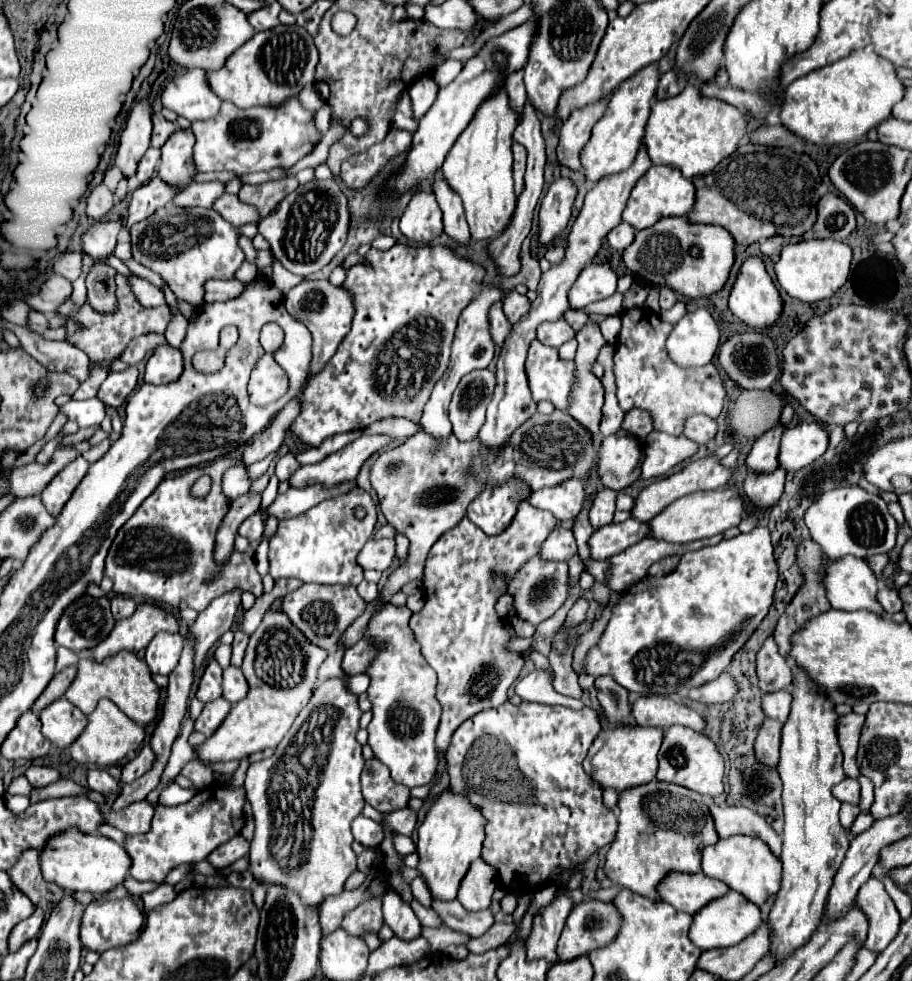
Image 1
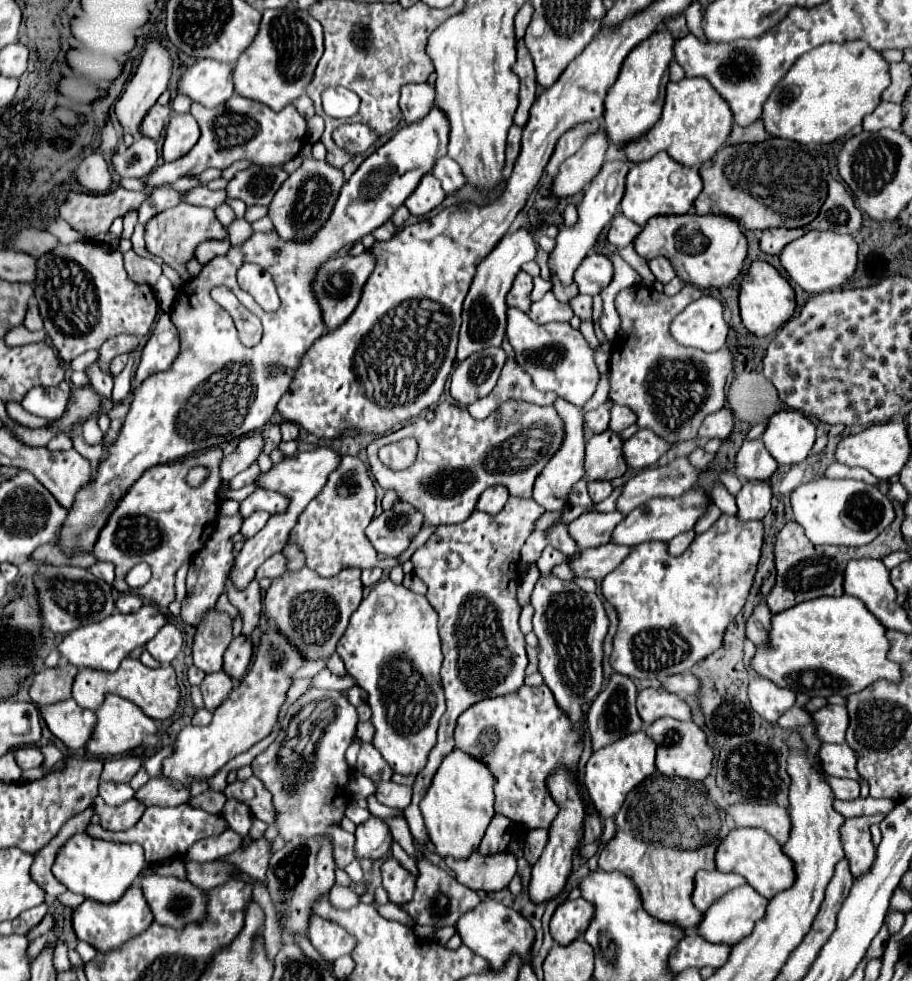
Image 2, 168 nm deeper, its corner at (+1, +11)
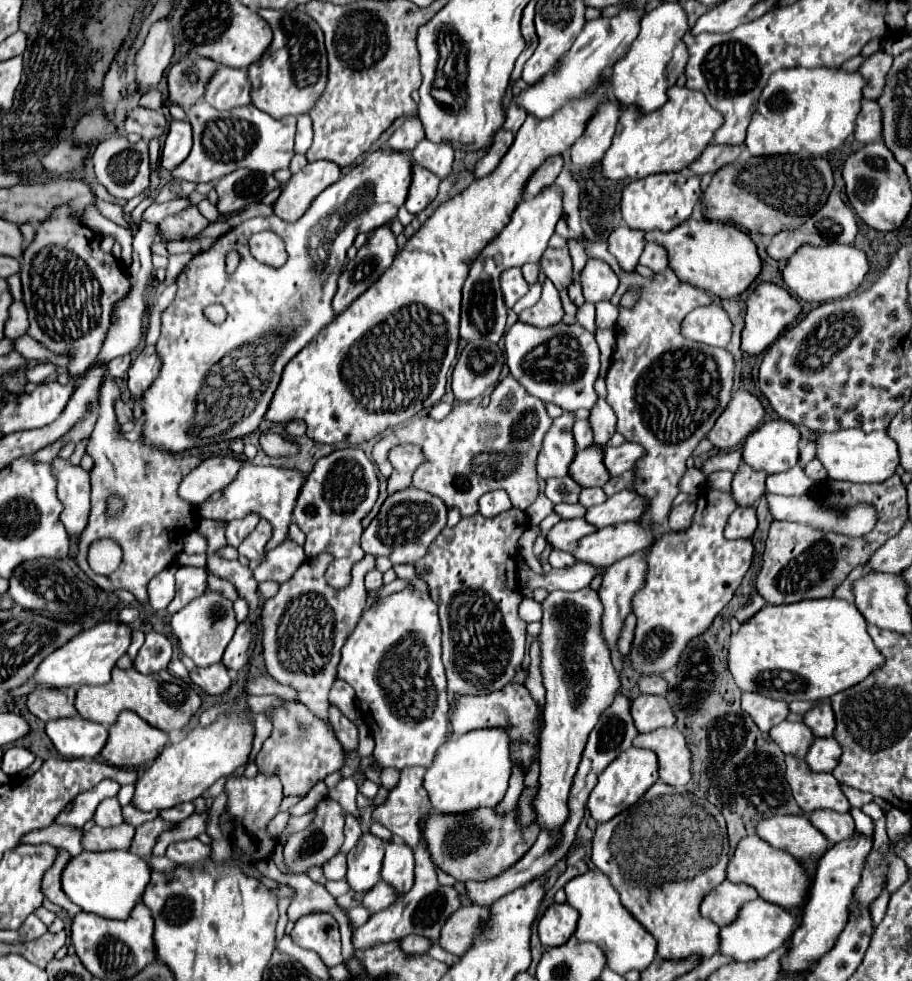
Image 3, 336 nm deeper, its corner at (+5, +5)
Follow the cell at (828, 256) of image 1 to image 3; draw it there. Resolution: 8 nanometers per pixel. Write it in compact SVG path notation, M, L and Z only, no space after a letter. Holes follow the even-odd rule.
M801 245L795 255L787 261L783 269L783 281L795 293L799 299L825 303L833 299L841 299L855 291L863 277L869 271L867 257L861 249L855 249L851 245L829 245L829 247L813 247L813 245Z

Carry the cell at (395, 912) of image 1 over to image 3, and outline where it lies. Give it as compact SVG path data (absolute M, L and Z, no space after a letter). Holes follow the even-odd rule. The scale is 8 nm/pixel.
M391 841L385 847L381 879L391 885L399 895L413 887L413 851L401 841Z

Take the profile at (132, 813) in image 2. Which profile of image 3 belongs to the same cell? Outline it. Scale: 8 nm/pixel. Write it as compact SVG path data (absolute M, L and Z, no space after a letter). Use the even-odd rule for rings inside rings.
M127 823L117 827L93 827L83 835L83 847L87 851L111 851L111 849L129 849L135 829Z

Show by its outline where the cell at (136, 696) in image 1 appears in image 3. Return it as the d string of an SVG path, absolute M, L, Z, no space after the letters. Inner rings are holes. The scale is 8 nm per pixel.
M115 667L113 677L107 685L79 687L77 699L75 699L77 713L89 721L95 721L95 723L109 727L111 723L115 723L115 719L121 711L129 709L165 733L169 733L173 729L181 729L193 717L193 713L199 709L199 705L201 705L201 699L199 699L197 689L193 685L185 683L183 679L173 677L169 671L159 671L153 675L141 675L133 667L131 669Z

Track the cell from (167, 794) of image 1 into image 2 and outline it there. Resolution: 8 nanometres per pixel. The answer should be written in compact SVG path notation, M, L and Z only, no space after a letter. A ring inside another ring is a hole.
M151 777L137 793L135 793L135 801L139 801L145 807L171 807L171 805L179 805L179 803L187 803L189 801L189 789L179 787L171 781L165 781L161 777Z

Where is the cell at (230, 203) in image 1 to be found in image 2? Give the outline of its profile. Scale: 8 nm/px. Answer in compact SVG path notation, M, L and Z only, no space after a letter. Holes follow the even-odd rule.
M193 187L183 193L181 203L187 205L201 205L201 207L211 207L215 209L217 205L225 203L225 191L209 191L207 187Z

